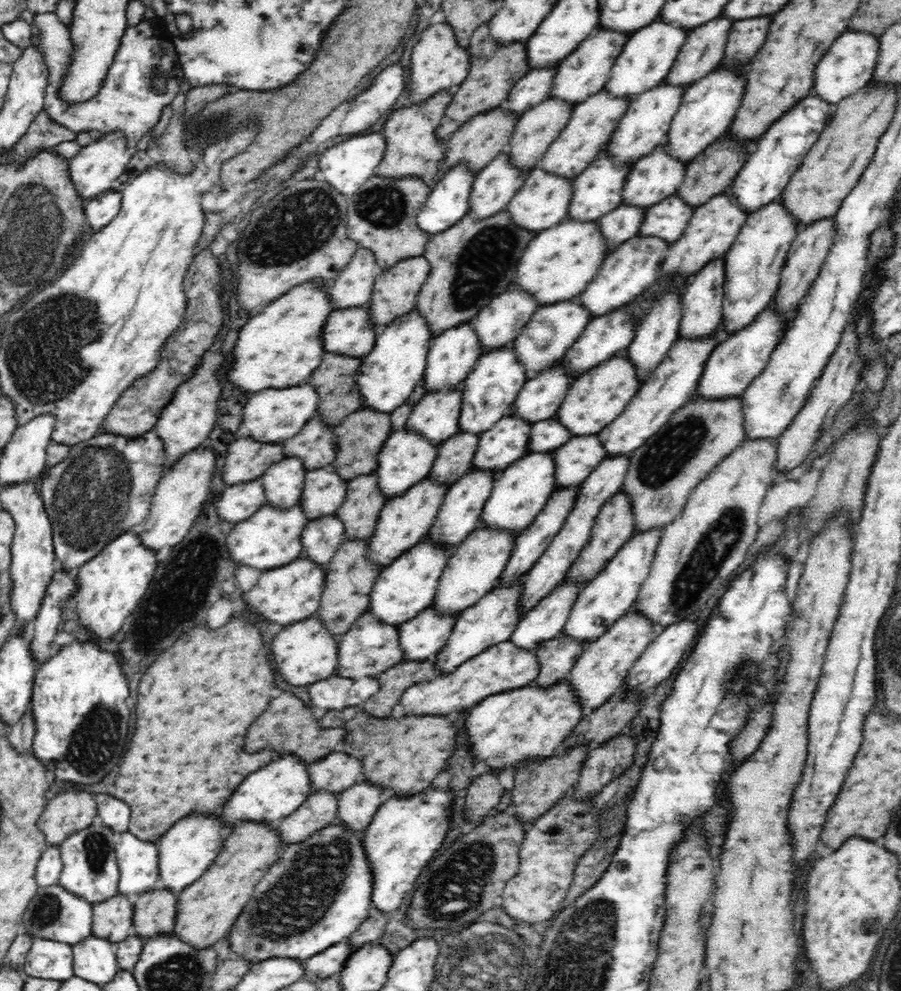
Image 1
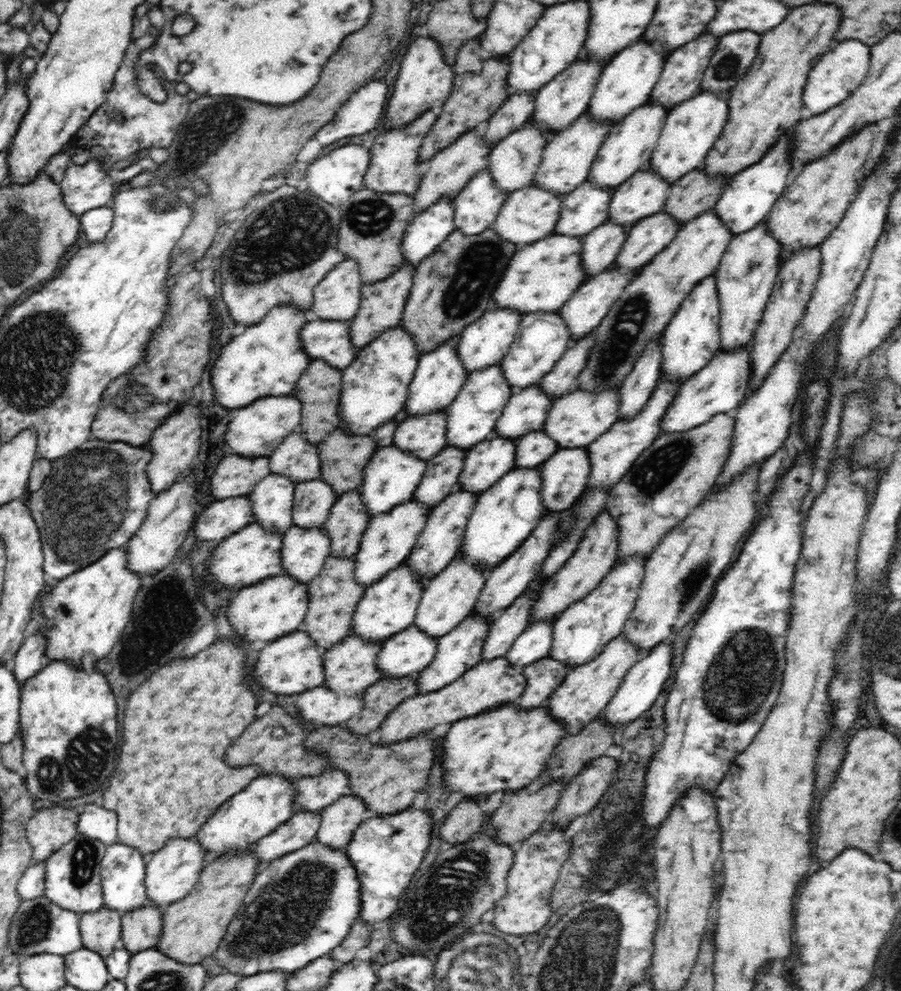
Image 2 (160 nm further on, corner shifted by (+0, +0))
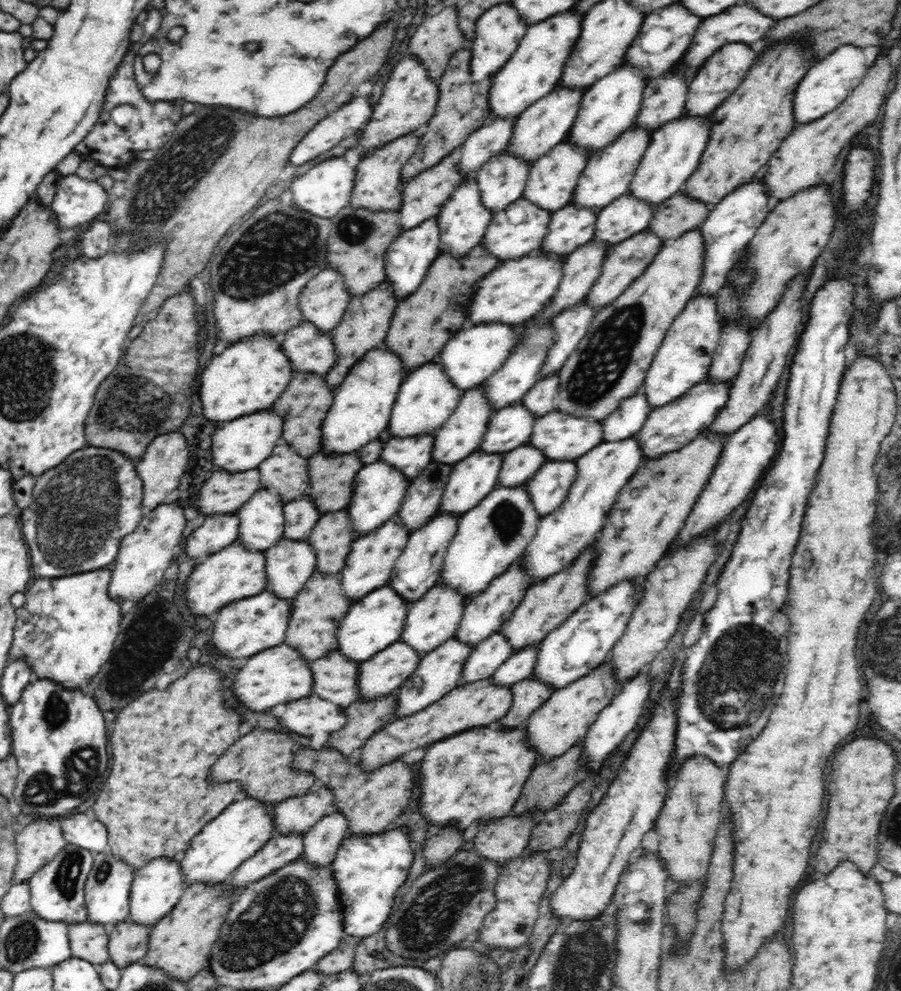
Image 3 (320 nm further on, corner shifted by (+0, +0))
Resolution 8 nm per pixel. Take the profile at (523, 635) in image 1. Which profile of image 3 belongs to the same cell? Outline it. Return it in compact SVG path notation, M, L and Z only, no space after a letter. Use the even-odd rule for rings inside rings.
M531 645L508 657L491 676L498 686L516 686L520 680L526 680L533 674L539 645Z

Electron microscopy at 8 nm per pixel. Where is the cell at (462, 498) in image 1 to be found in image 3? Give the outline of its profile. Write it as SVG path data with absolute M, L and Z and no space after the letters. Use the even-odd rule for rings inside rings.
M437 512L428 524L413 531L409 536L409 541L401 556L398 557L388 583L402 596L402 599L408 601L408 604L418 601L431 587L441 581L440 574L446 549L456 534L459 518L460 516L453 516L453 514Z

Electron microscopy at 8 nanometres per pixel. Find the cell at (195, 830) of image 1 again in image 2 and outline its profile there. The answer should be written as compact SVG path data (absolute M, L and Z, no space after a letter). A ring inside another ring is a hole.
M179 836L168 840L166 846L158 850L146 864L145 889L149 903L163 909L190 894L207 863L206 855L206 850L197 837L180 838Z

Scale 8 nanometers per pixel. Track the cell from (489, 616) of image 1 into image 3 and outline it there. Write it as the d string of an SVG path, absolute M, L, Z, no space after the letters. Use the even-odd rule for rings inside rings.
M452 638L436 650L423 654L420 665L395 692L398 710L394 712L394 720L417 714L432 703L438 702L438 699L453 688L458 687L461 683L462 667L473 650L474 647L470 643L462 643L462 640Z

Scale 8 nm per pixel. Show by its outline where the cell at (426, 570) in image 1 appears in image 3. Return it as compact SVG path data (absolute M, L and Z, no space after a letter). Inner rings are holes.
M390 584L368 593L367 596L355 601L341 620L337 632L338 649L336 650L340 650L340 654L352 662L361 663L370 660L374 654L378 654L378 651L385 650L401 639L408 610L408 601L402 599Z

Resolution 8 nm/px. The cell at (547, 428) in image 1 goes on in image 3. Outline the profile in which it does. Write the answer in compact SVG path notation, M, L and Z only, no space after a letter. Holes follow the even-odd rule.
M527 443L504 454L498 486L514 488L522 486L540 470L547 461L541 450Z

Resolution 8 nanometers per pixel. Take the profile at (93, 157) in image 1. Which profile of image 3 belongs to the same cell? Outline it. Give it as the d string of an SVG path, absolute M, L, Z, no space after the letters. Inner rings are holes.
M70 174L59 178L56 188L55 197L50 208L53 210L53 213L57 215L57 221L60 223L60 226L62 226L62 230L72 231L74 229L79 234L90 222L105 214L108 205L108 203L106 203L106 200L108 200L108 193L97 183L96 179L92 177L82 179L76 174Z

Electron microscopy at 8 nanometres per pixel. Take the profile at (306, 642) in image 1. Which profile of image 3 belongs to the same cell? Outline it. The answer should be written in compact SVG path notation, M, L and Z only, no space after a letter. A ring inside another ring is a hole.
M280 643L279 646L262 650L244 661L244 666L238 670L232 682L232 692L240 704L244 704L254 712L279 710L287 702L306 698L312 694L313 674L309 664L308 659L301 655L298 648Z

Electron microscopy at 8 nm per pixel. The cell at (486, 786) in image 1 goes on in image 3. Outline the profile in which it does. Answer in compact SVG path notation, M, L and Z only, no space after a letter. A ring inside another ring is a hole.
M444 826L436 835L425 840L423 850L426 870L432 869L438 864L444 864L446 860L450 860L452 856L464 848L464 843L462 843L463 832L464 830L457 830L453 826Z

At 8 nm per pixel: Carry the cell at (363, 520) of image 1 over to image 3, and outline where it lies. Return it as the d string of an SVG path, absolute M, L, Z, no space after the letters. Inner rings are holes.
M347 509L322 515L307 538L315 550L316 571L339 574L354 540Z

